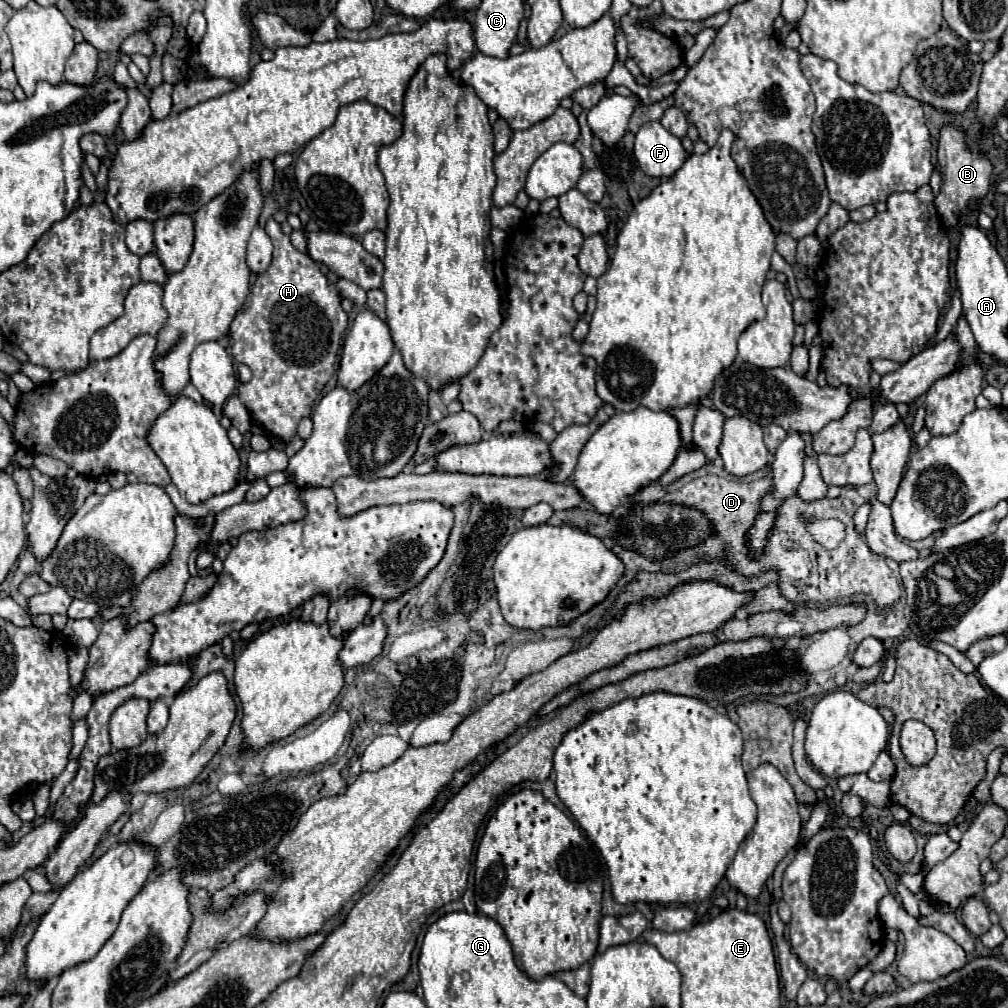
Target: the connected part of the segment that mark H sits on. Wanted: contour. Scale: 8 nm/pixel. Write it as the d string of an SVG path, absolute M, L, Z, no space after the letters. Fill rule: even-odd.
M276 220L266 224L266 232L274 242L274 258L262 274L258 274L246 304L234 316L228 336L232 340L230 352L236 362L248 364L252 380L238 386L238 396L252 414L252 420L260 424L272 438L290 442L296 436L298 420L312 414L316 400L320 398L326 382L334 374L334 362L340 350L342 334L348 326L348 314L340 308L340 294L336 286L324 276L320 266L306 254L296 250Z

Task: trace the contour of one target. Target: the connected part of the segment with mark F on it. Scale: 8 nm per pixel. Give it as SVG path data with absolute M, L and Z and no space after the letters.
M646 122L636 134L634 156L648 176L670 178L686 160L686 150L660 122Z

